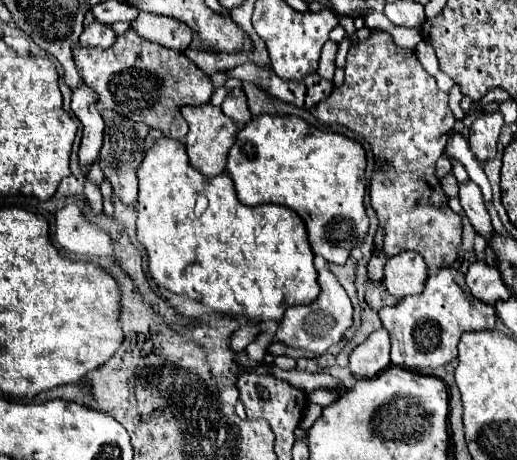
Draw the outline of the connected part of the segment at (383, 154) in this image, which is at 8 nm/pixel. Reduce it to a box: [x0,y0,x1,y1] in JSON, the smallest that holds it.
[311,29,461,273]

